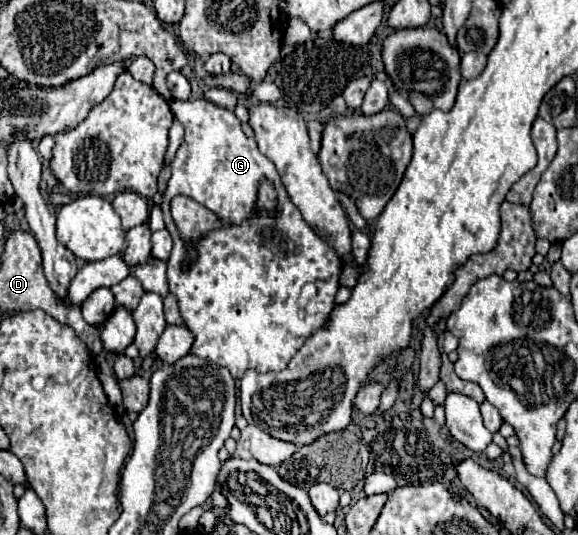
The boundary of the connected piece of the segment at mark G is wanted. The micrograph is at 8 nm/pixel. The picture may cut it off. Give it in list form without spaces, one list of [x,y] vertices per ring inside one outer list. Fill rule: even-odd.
[[[172,100],[170,108],[174,118],[182,122],[186,134],[170,164],[172,176],[160,206],[164,212],[166,228],[174,240],[172,256],[168,260],[170,292],[178,298],[182,320],[196,338],[192,344],[192,354],[210,360],[212,364],[226,366],[234,378],[242,378],[246,370],[280,372],[288,366],[290,358],[300,350],[304,340],[326,322],[330,310],[336,306],[334,296],[340,286],[338,280],[342,272],[342,258],[306,224],[298,208],[290,202],[274,164],[264,154],[260,154],[252,138],[244,136],[240,120],[230,110],[220,108],[208,100]],[[266,180],[272,182],[278,190],[278,206],[270,214],[254,212],[258,188]],[[176,194],[184,194],[196,200],[224,222],[222,228],[204,234],[192,244],[196,248],[194,262],[188,260],[188,244],[180,238],[170,216],[170,200]]]

